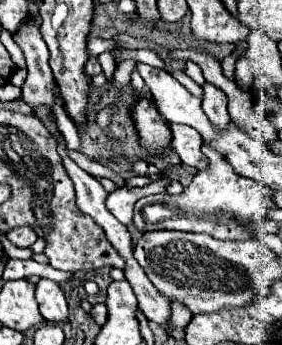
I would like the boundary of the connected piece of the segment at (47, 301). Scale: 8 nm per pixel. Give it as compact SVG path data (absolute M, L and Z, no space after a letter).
M41 279L35 285L35 299L39 303L39 311L47 323L63 323L67 321L67 301L59 283L51 279Z

